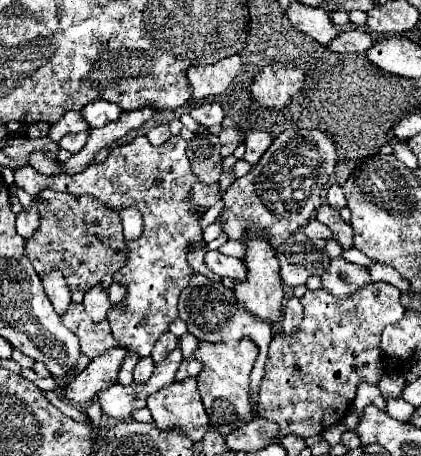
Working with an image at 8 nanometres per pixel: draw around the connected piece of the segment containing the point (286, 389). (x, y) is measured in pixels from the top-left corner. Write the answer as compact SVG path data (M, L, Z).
M385 282L367 284L345 298L333 296L323 288L307 290L301 298L301 304L305 310L305 318L297 332L293 336L285 336L281 332L271 340L265 376L259 386L259 416L275 420L279 424L279 436L297 434L301 438L309 438L315 434L323 434L329 426L343 420L353 404L355 390L361 382L381 380L381 332L389 322L399 322L405 314L405 308L401 304L399 288Z

